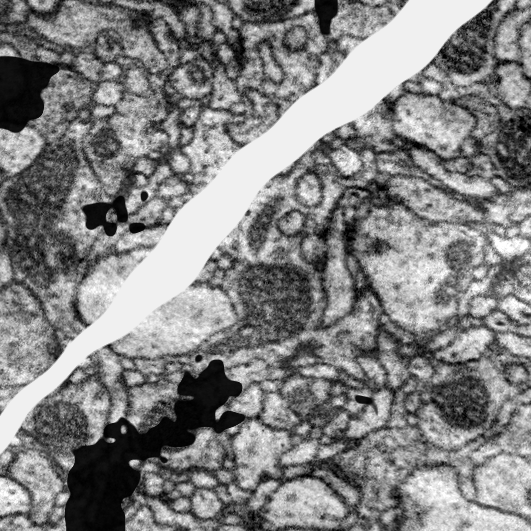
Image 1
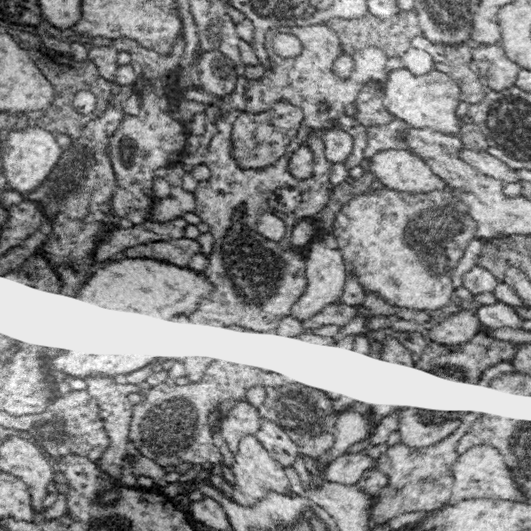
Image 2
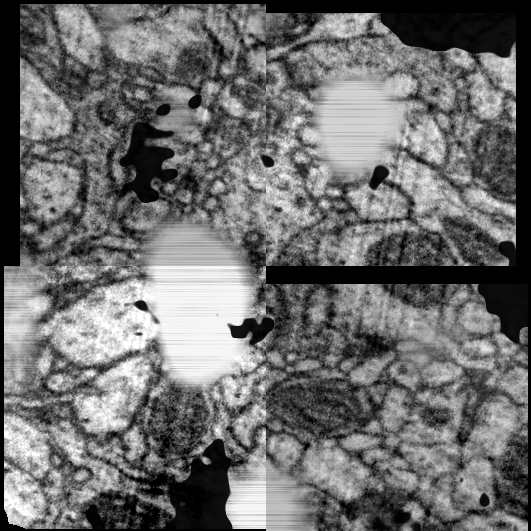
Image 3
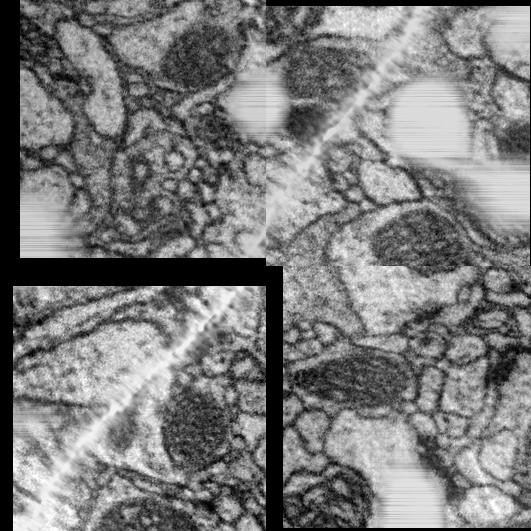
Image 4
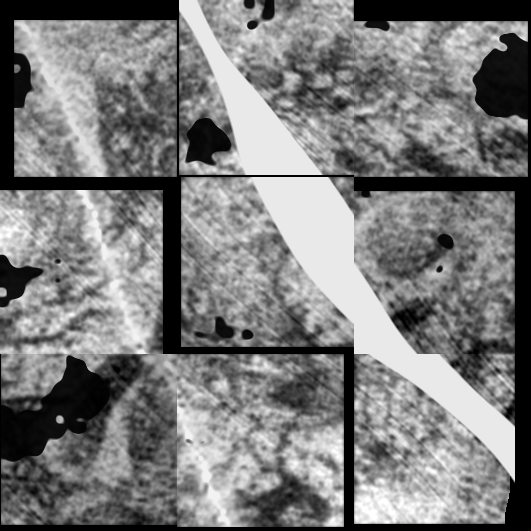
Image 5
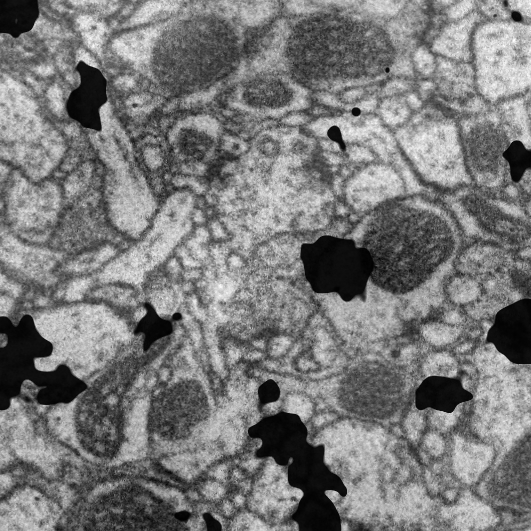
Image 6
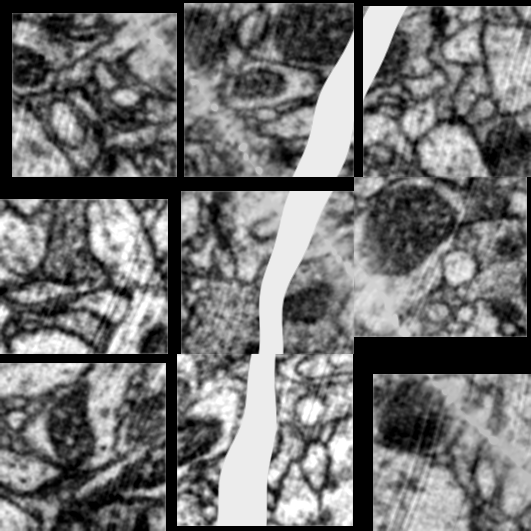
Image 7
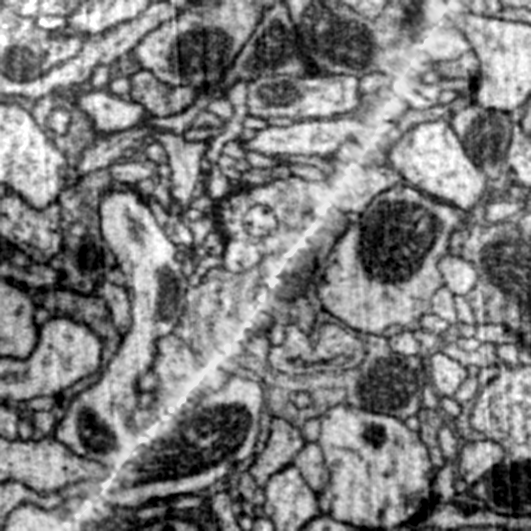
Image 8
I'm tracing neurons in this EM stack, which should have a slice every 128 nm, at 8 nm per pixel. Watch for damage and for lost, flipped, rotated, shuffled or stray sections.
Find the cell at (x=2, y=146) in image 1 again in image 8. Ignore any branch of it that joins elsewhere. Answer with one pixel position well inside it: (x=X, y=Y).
(x=39, y=233)

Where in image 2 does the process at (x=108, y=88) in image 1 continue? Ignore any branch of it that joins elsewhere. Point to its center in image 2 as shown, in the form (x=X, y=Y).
(x=125, y=75)

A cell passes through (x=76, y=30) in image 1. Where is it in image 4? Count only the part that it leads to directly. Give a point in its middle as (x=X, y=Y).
(x=183, y=51)

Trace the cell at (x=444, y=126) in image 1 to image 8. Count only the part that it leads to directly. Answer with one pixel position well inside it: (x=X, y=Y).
(x=432, y=158)

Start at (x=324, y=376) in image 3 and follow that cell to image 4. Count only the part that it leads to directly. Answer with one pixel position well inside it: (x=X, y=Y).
(x=399, y=344)

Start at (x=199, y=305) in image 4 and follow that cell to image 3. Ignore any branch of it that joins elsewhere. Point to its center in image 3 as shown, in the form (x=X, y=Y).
(x=59, y=270)

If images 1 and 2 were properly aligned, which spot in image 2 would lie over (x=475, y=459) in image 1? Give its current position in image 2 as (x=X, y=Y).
(x=455, y=451)

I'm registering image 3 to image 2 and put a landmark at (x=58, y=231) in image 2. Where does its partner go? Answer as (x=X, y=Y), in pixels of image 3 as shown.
(x=73, y=252)

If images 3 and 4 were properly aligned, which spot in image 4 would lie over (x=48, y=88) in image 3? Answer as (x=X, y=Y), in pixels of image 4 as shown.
(x=42, y=87)

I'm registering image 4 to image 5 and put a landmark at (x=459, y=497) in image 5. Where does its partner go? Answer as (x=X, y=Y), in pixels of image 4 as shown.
(x=515, y=492)

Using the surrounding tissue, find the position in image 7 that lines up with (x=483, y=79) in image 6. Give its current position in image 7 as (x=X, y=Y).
(x=500, y=82)

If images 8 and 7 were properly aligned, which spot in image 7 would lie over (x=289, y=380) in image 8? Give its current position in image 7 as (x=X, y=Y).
(x=299, y=389)

